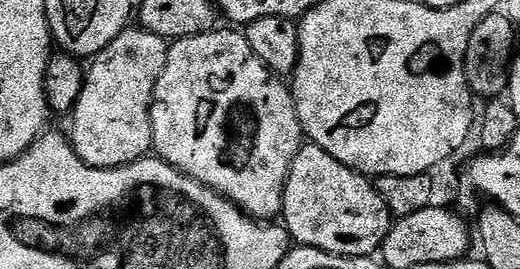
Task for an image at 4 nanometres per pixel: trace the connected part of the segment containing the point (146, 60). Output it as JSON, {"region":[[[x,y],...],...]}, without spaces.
{"region":[[[125,29],[118,37],[114,37],[114,41],[110,41],[110,45],[106,45],[106,49],[102,49],[87,64],[84,84],[82,85],[82,93],[76,102],[76,108],[70,113],[72,119],[72,131],[70,130],[70,138],[72,140],[72,148],[78,153],[78,157],[82,157],[82,161],[86,161],[88,167],[121,167],[122,165],[130,165],[134,161],[145,158],[153,150],[152,146],[152,98],[154,97],[154,89],[158,85],[158,77],[162,77],[162,69],[166,69],[166,57],[168,56],[169,40],[158,37],[154,33],[143,29]]]}

